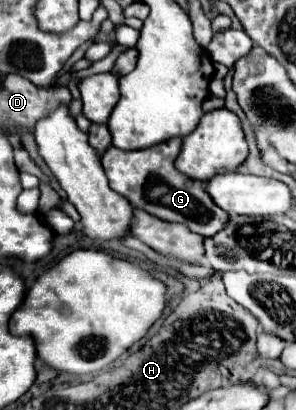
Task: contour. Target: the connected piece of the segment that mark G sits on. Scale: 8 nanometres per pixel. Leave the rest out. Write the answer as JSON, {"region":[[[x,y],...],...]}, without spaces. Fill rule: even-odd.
{"region":[[[175,137],[139,151],[121,151],[117,147],[109,147],[103,155],[105,175],[109,179],[109,187],[127,197],[135,209],[147,211],[149,215],[155,215],[163,221],[183,223],[191,231],[211,237],[223,229],[223,225],[229,221],[229,213],[213,205],[213,199],[209,199],[209,193],[205,193],[205,185],[201,181],[189,179],[175,169],[173,161],[181,151],[181,141],[181,137]]]}

